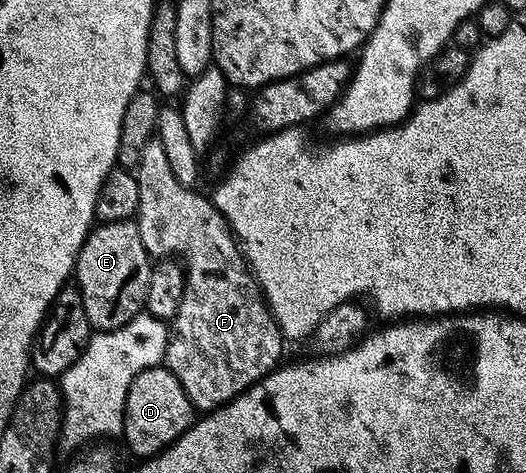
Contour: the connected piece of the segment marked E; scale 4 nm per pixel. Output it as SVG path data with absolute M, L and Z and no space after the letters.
M133 220L98 223L91 228L78 252L76 266L76 284L84 299L84 311L88 311L91 330L119 329L129 323L137 313L145 310L151 264L151 255L144 247L144 243L140 243L140 231Z

